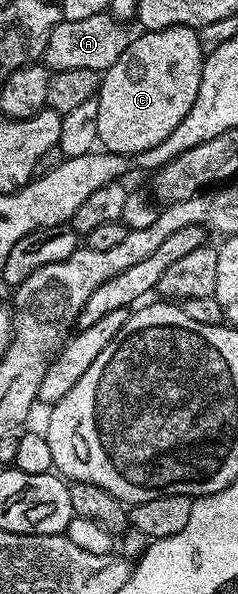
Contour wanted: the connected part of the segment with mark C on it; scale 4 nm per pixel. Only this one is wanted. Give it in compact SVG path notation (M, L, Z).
M171 26L165 30L149 30L141 35L141 38L139 36L133 37L126 52L122 52L122 56L118 56L118 60L114 60L114 64L108 70L103 71L100 88L95 96L98 100L98 142L110 154L139 156L142 152L162 144L162 140L166 140L166 136L170 136L170 132L174 132L174 128L178 128L178 124L182 124L186 112L190 112L190 108L194 104L194 96L198 96L198 84L202 80L202 68L206 57L204 49L200 47L199 33L190 26Z

